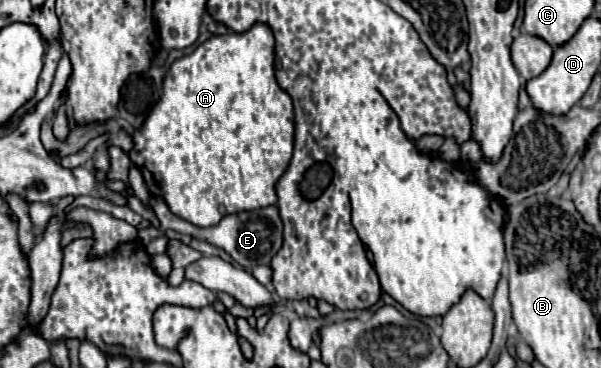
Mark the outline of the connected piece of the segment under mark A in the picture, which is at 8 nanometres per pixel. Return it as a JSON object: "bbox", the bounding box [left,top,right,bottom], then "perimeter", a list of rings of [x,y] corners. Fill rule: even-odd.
{"bbox":[129,23,294,227],"perimeter":[[[255,23],[249,31],[243,33],[227,33],[227,35],[213,35],[211,39],[207,39],[205,43],[201,43],[191,55],[185,55],[181,59],[177,59],[165,81],[163,81],[163,97],[159,99],[159,103],[153,107],[153,111],[149,113],[149,117],[145,119],[141,131],[133,133],[133,141],[135,147],[133,151],[129,151],[131,161],[141,169],[143,177],[145,177],[145,185],[149,187],[149,191],[153,195],[159,195],[167,201],[169,209],[197,225],[197,227],[211,227],[217,225],[225,215],[229,213],[239,213],[239,211],[251,211],[251,209],[259,209],[259,207],[267,207],[267,205],[275,205],[277,203],[277,193],[275,193],[275,183],[277,179],[285,173],[289,161],[291,161],[291,151],[294,149],[294,108],[291,97],[279,89],[279,83],[275,81],[275,39],[273,39],[273,31],[269,25],[263,23]]]}

